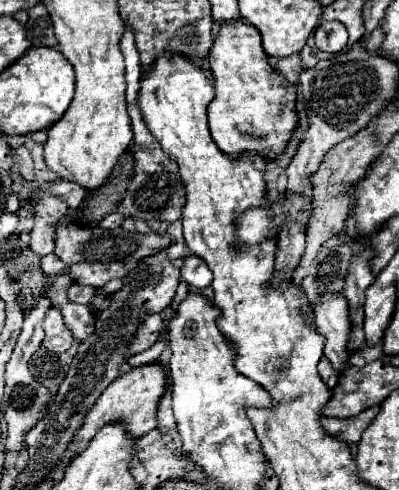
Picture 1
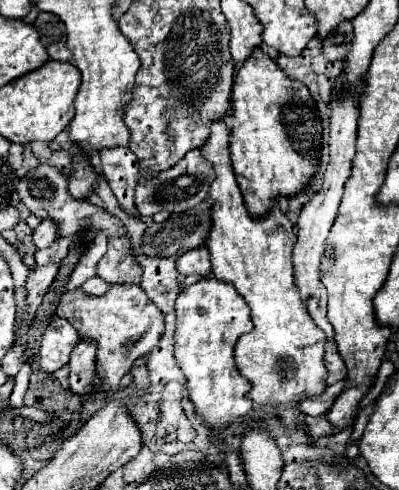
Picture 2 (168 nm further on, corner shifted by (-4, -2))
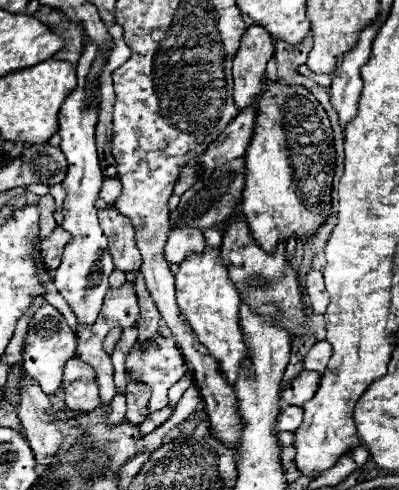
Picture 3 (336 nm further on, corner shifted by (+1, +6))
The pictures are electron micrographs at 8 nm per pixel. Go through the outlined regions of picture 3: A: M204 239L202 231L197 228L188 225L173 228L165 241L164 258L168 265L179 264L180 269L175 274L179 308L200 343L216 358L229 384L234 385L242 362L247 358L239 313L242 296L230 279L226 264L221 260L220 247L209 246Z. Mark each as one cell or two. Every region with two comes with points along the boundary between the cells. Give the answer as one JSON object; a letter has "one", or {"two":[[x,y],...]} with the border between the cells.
{"A":{"two":[[206,243],[202,251],[190,251],[179,264]]}}

